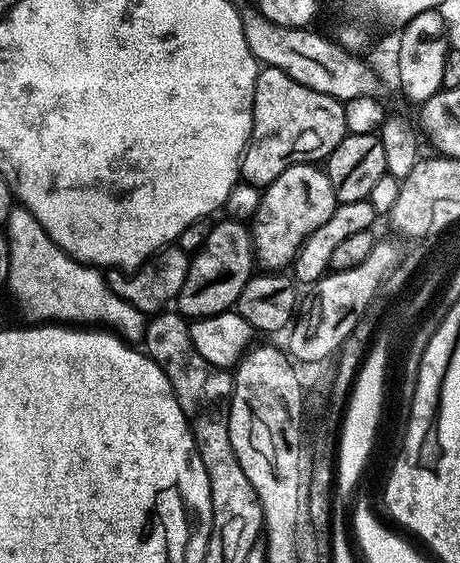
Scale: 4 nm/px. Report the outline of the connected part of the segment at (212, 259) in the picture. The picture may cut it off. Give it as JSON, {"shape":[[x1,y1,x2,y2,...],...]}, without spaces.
{"shape":[[221,221,211,225,208,240,204,240,199,250,193,251,188,276,184,276,184,288,180,288,178,293,177,313,187,320,227,313,237,303,240,292,248,284,255,269,251,227,245,222]]}

